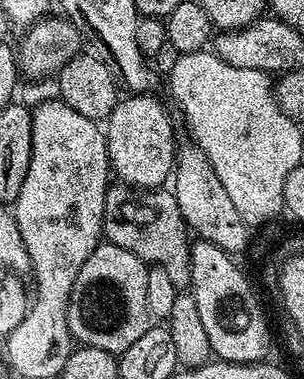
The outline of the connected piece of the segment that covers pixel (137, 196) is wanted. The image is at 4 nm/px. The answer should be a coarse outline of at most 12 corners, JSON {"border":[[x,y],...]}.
{"border":[[108,186],[103,231],[190,288],[193,239],[170,190]]}

